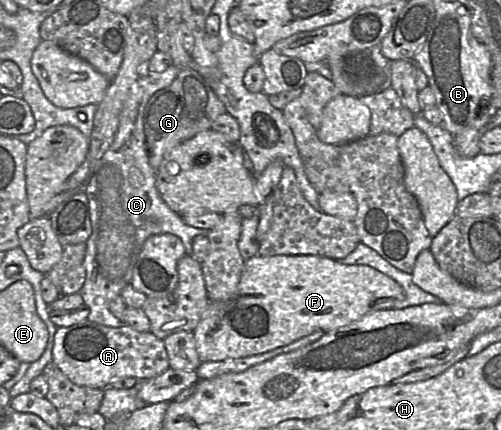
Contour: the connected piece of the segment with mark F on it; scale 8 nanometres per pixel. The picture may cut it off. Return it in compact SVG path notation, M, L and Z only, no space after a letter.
M255 255L244 261L236 293L223 301L209 300L194 332L200 360L221 361L268 352L288 345L316 330L325 333L346 326L379 310L394 309L405 297L403 288L391 277L368 265L343 264L318 255Z

